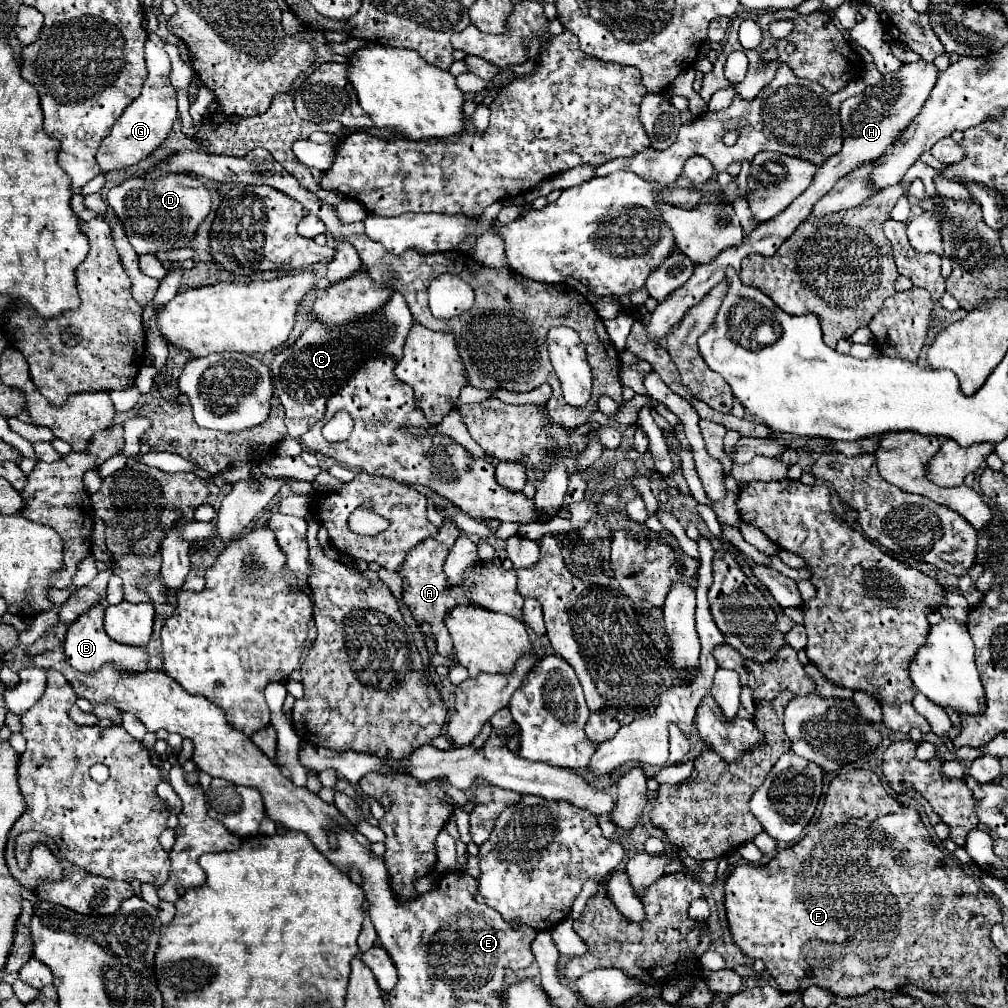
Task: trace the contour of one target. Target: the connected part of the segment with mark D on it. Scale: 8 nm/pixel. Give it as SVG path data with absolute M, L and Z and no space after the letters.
M172 173L158 179L128 179L112 187L106 201L124 225L128 241L136 253L188 247L212 205L210 191L196 177L186 173Z

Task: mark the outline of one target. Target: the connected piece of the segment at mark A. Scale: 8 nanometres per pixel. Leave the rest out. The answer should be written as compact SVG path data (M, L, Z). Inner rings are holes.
M444 517L442 527L438 527L438 533L430 539L424 539L420 545L416 545L414 549L410 549L410 553L406 553L406 561L402 563L402 569L398 571L402 577L402 599L404 605L410 609L414 621L426 621L432 627L432 633L436 637L436 647L438 653L448 657L448 653L452 651L452 637L444 625L444 617L458 605L478 605L496 613L508 613L512 617L522 617L522 603L524 597L516 591L516 571L510 569L502 569L498 565L494 565L492 561L478 561L474 567L470 567L462 581L458 585L450 585L450 581L444 575L444 561L454 545L454 541L458 539L460 529L454 525L452 519Z

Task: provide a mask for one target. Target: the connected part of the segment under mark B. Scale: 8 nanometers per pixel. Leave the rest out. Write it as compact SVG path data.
M94 605L94 609L90 609L90 613L78 617L78 621L74 621L68 627L68 635L66 635L66 643L64 643L64 655L66 661L78 669L80 673L96 673L100 667L112 663L118 671L122 673L144 673L148 669L148 651L146 647L124 647L116 641L112 641L106 631L104 631L104 605Z

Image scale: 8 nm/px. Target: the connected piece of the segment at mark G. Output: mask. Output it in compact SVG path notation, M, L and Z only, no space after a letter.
M158 43L146 47L146 67L148 67L148 77L142 85L140 97L126 107L122 117L112 127L112 133L102 141L98 149L96 159L102 173L120 171L144 161L166 139L178 117L178 97L168 97L166 75L162 81L162 73L158 73Z

